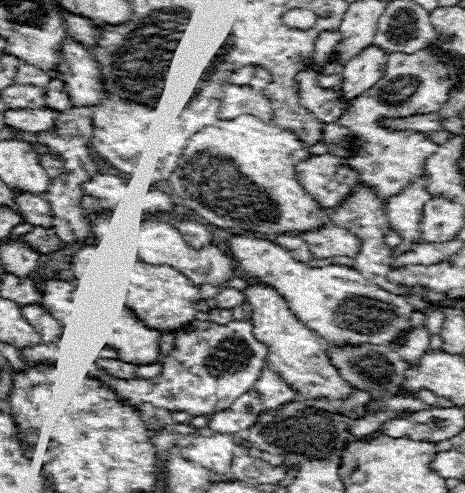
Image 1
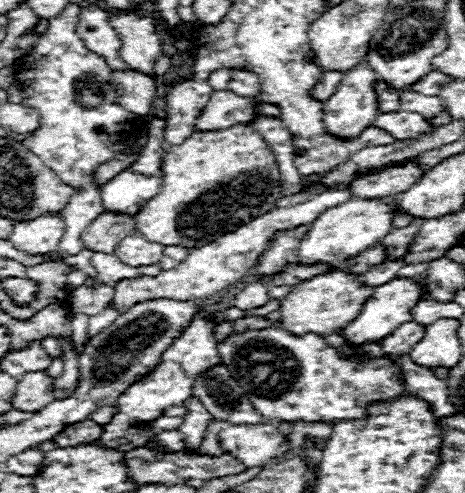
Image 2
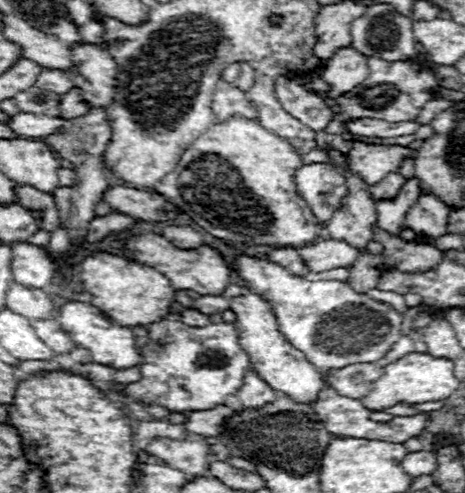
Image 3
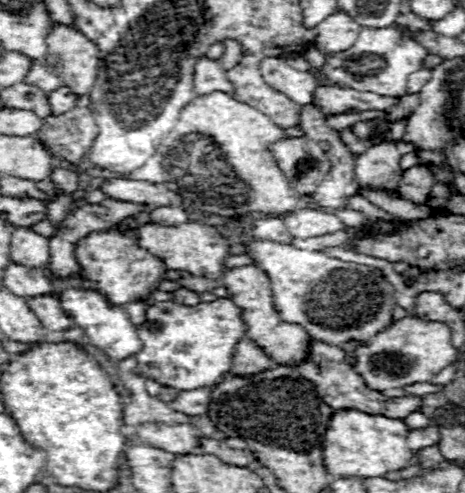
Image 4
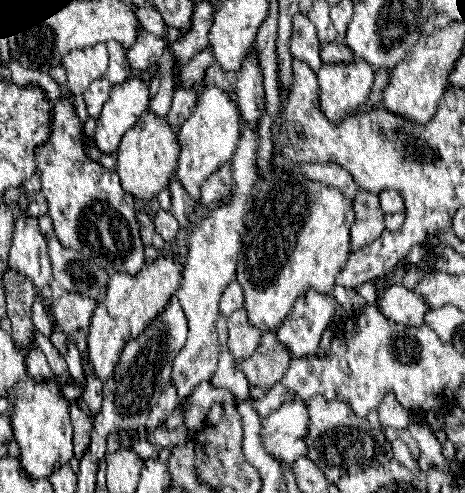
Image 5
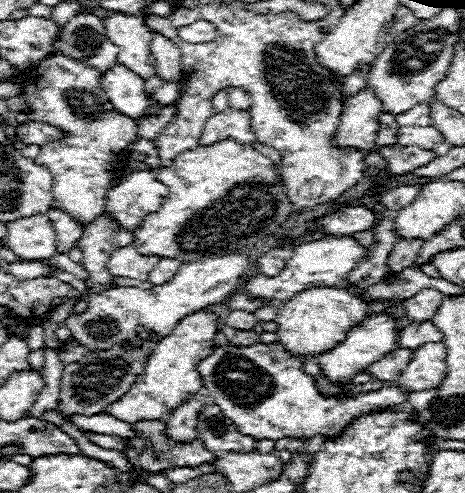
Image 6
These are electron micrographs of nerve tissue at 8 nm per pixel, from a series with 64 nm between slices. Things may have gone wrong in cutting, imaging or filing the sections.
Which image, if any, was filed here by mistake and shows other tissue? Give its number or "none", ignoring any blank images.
none

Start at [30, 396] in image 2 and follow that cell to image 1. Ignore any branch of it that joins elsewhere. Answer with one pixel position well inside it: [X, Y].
[448, 375]

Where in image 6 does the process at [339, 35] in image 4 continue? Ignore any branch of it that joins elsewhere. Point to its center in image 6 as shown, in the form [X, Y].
[125, 91]

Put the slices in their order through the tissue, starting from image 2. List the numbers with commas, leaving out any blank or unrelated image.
2, 5, 6, 1, 3, 4

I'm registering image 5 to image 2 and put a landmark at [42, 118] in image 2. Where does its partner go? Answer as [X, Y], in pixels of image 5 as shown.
[388, 401]

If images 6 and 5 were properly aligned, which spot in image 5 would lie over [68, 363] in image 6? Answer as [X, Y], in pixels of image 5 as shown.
[150, 420]

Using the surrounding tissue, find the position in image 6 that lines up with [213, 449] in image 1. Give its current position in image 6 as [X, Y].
[252, 468]

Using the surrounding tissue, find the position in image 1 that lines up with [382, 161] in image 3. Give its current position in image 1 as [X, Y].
[398, 155]

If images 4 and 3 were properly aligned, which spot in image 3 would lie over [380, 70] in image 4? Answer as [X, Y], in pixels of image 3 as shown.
[394, 98]

